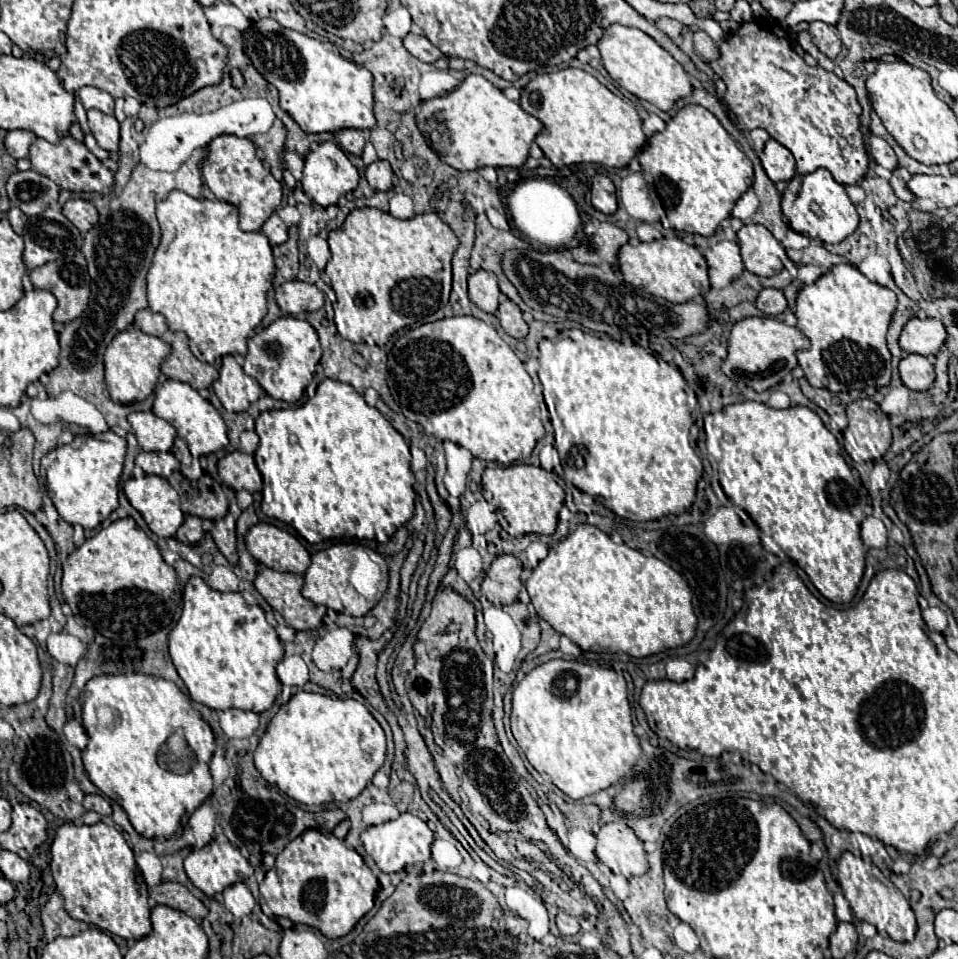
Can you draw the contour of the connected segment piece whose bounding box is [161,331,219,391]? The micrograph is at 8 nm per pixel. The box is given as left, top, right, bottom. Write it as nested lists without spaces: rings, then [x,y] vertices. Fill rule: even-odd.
[[[177,331],[173,333],[173,341],[171,341],[171,353],[167,355],[167,359],[161,365],[161,371],[165,377],[175,379],[175,381],[185,381],[189,383],[193,389],[205,389],[209,387],[217,377],[217,369],[209,363],[199,361],[191,349],[189,349],[189,339],[185,333]]]

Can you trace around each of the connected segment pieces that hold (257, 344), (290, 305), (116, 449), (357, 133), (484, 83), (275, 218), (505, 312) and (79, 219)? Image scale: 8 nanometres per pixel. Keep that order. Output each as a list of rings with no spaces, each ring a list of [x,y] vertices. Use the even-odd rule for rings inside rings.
[[[279,317],[249,339],[249,351],[245,355],[243,369],[247,375],[255,377],[273,399],[295,403],[303,397],[307,385],[313,381],[319,359],[321,345],[315,329],[303,319]]]
[[[293,279],[275,289],[275,301],[283,313],[297,315],[303,311],[315,311],[323,307],[325,295],[315,285]]]
[[[113,431],[101,435],[77,435],[69,445],[49,451],[41,459],[41,473],[45,477],[47,495],[51,497],[57,513],[71,525],[95,529],[113,509],[117,509],[117,483],[123,471],[127,441]]]
[[[341,129],[335,133],[335,137],[339,139],[339,143],[345,151],[349,151],[351,155],[361,155],[363,145],[365,145],[361,129]]]
[[[467,75],[451,93],[421,101],[415,119],[439,159],[459,171],[473,171],[485,165],[521,167],[535,135],[543,129],[537,117],[525,113],[519,103],[507,99],[501,89],[481,75]]]
[[[273,213],[273,215],[265,221],[261,233],[269,239],[271,245],[279,245],[279,243],[285,243],[285,241],[287,241],[287,225],[281,221],[281,217],[279,217],[277,213]]]
[[[505,299],[505,301],[499,305],[497,317],[499,317],[501,327],[505,329],[507,335],[511,335],[511,337],[515,337],[515,339],[523,339],[523,337],[527,335],[527,329],[529,329],[529,327],[527,327],[527,323],[525,323],[523,317],[521,317],[521,309],[519,309],[513,301]]]
[[[69,199],[65,205],[63,205],[63,215],[73,223],[77,225],[79,231],[89,231],[99,215],[97,215],[97,209],[89,203],[89,201],[83,201],[83,199]]]

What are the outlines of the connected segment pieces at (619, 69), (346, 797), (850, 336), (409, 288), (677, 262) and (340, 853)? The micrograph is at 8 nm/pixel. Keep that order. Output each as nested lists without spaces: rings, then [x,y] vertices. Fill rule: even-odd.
[[[609,25],[597,43],[601,51],[603,65],[609,73],[609,77],[619,83],[623,89],[633,93],[635,97],[649,101],[651,105],[659,107],[661,111],[669,111],[679,97],[687,97],[691,93],[691,81],[685,73],[685,69],[671,57],[669,51],[665,51],[653,37],[647,33],[641,33],[641,29],[623,27],[623,25]]]
[[[299,691],[267,725],[255,751],[261,777],[305,805],[351,801],[385,761],[385,733],[375,717],[355,699],[337,699]]]
[[[839,263],[831,267],[825,275],[821,275],[815,283],[803,285],[797,293],[797,329],[801,329],[809,341],[811,347],[807,351],[797,351],[799,367],[803,369],[807,381],[813,387],[825,387],[829,391],[863,391],[865,387],[885,387],[891,381],[891,353],[885,343],[885,333],[891,321],[891,315],[895,311],[897,297],[891,289],[877,285],[869,281],[855,265]]]
[[[373,207],[355,209],[347,215],[341,229],[329,233],[327,241],[333,257],[329,259],[325,273],[337,295],[335,325],[343,339],[383,347],[399,329],[413,323],[421,325],[439,307],[447,305],[451,293],[451,259],[459,239],[435,213],[421,213],[413,219],[401,221]]]
[[[663,237],[659,241],[651,241],[651,243],[639,243],[637,247],[633,245],[623,245],[619,249],[619,269],[623,273],[623,279],[629,283],[629,285],[635,285],[635,287],[641,287],[645,289],[647,293],[655,295],[655,297],[663,297],[671,303],[685,303],[689,299],[693,299],[695,295],[703,293],[703,289],[709,289],[709,277],[707,277],[707,263],[703,259],[703,255],[699,253],[697,247],[693,245],[687,245],[685,241],[677,239],[677,237]]]
[[[347,820],[342,821],[331,835],[309,829],[277,855],[275,867],[267,871],[259,883],[260,897],[267,902],[274,917],[305,923],[325,937],[343,937],[367,911],[373,909],[379,881],[363,863],[361,855],[341,841],[349,829]]]

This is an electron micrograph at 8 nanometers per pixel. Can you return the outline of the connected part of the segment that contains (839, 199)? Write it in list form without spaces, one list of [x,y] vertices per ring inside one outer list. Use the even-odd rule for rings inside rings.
[[[817,169],[809,175],[795,175],[783,193],[781,211],[793,231],[803,233],[811,239],[819,239],[823,243],[839,243],[847,235],[851,235],[859,225],[857,209],[849,201],[845,187],[837,183],[827,169]],[[811,205],[817,205],[821,209],[821,215],[815,215]]]

